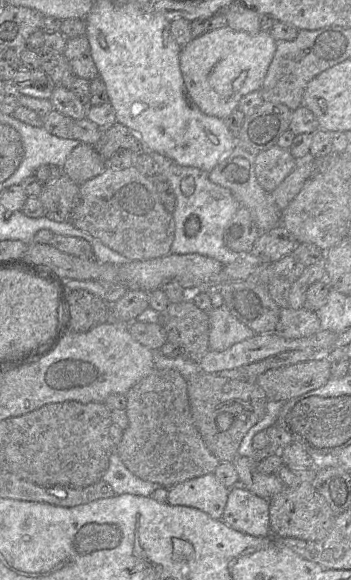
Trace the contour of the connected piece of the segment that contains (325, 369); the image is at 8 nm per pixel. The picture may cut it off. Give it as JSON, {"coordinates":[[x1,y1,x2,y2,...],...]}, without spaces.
{"coordinates":[[326,355,271,369,261,374,256,383,270,401,286,402,324,386,331,378,330,362]]}

